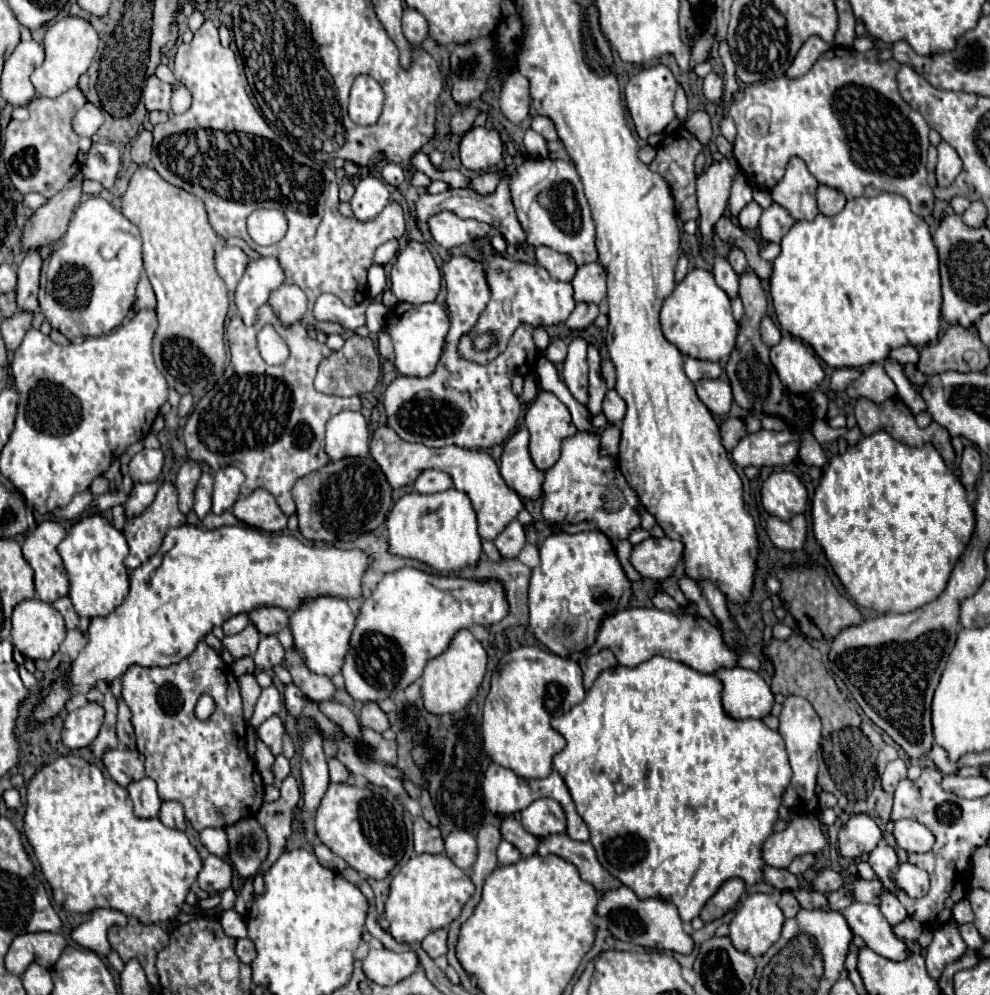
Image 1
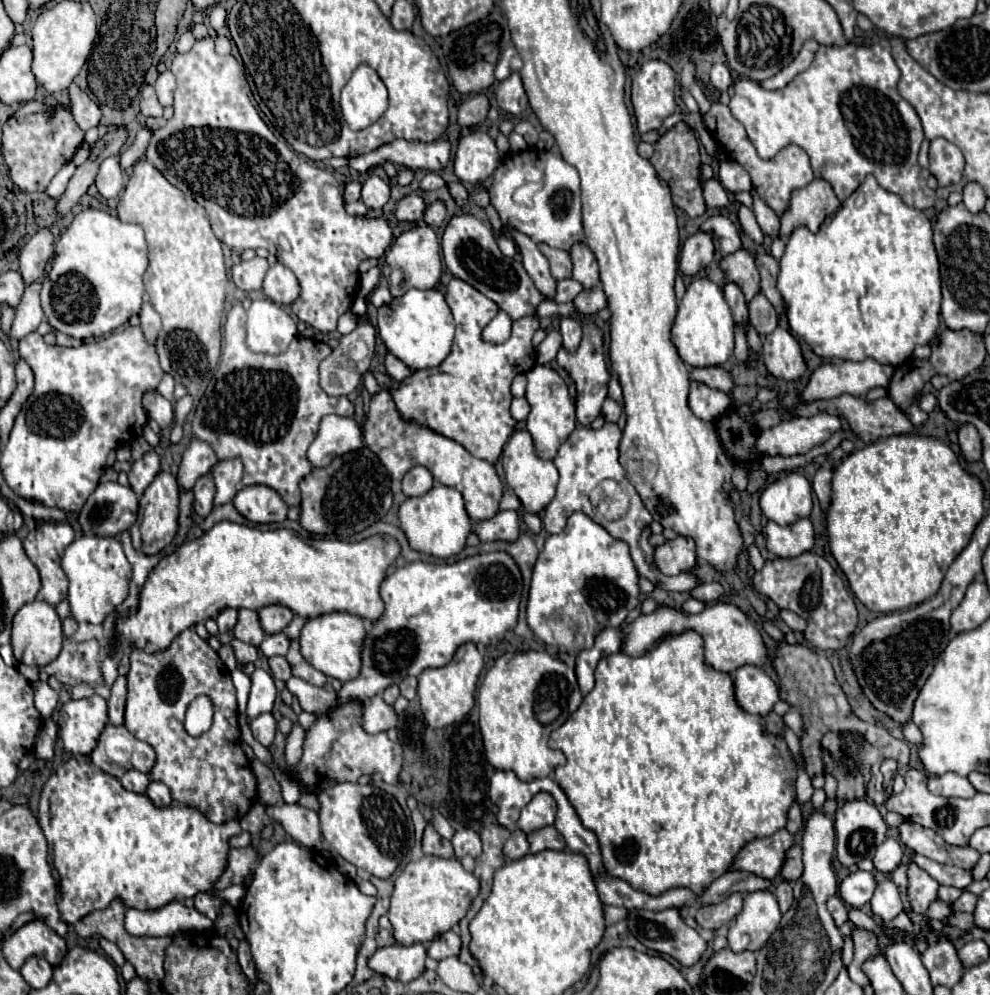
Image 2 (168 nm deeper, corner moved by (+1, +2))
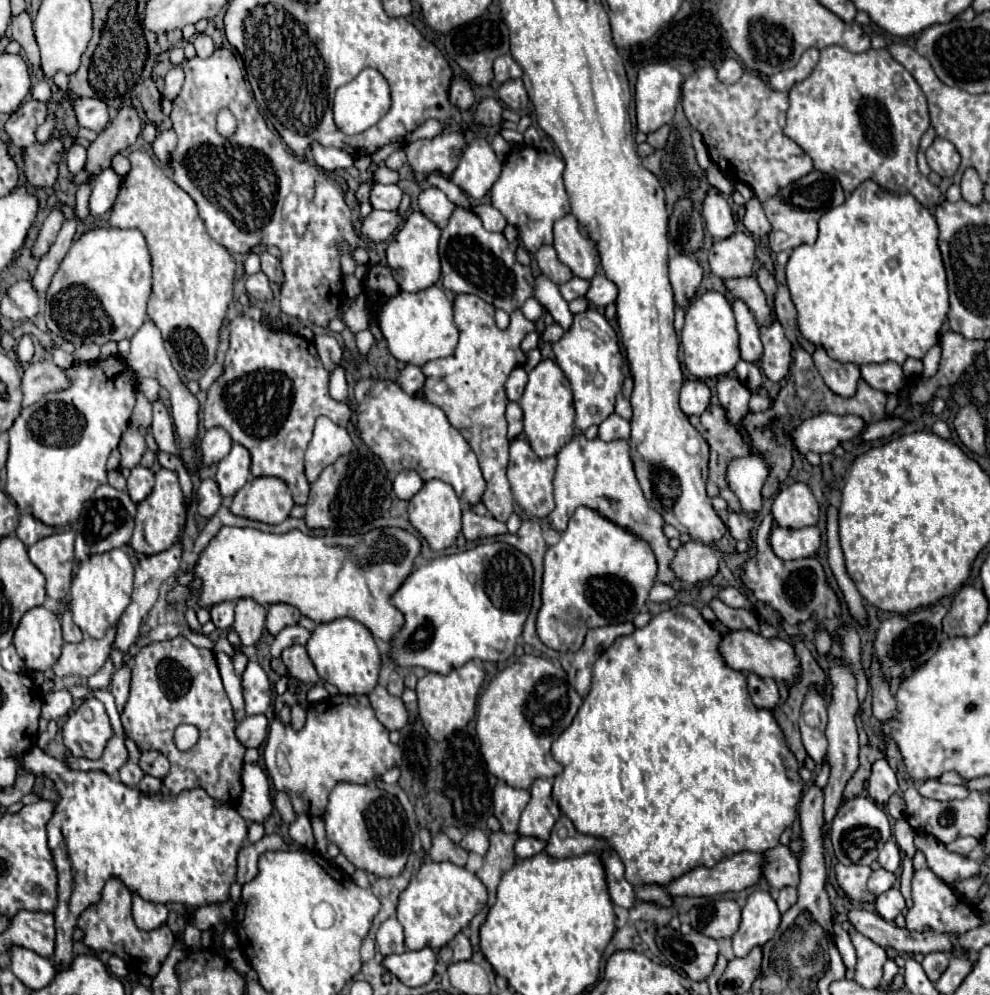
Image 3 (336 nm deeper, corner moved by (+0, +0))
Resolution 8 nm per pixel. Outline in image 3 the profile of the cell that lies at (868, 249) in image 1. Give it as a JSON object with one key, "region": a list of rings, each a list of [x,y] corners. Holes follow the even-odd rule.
{"region":[[[865,180],[859,184],[859,188],[837,208],[825,212],[819,220],[819,236],[815,244],[801,244],[793,250],[787,262],[787,286],[791,290],[791,300],[797,308],[797,324],[801,336],[811,342],[815,348],[825,348],[825,352],[839,360],[839,362],[853,362],[857,366],[861,364],[881,364],[881,362],[897,362],[905,364],[907,358],[923,358],[929,348],[933,348],[939,342],[939,330],[945,322],[947,310],[949,310],[949,294],[947,294],[947,278],[945,268],[941,262],[941,252],[938,246],[938,226],[935,218],[929,214],[925,206],[921,206],[911,194],[897,196],[891,192],[881,190],[873,180]]]}

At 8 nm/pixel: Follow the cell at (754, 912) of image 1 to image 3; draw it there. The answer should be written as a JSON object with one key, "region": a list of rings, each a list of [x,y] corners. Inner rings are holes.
{"region":[[[757,890],[743,906],[739,930],[733,934],[735,956],[747,956],[755,946],[765,946],[779,928],[781,914],[769,892]]]}

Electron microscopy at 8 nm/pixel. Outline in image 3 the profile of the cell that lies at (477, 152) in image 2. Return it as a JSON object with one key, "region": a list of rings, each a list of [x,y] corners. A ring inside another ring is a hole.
{"region":[[[475,138],[465,146],[451,180],[473,198],[483,198],[501,174],[501,162],[485,138]]]}

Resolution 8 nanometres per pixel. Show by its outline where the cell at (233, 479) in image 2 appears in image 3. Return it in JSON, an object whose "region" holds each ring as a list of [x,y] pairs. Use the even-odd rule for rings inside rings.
{"region":[[[233,444],[229,456],[225,456],[219,462],[219,470],[215,476],[223,498],[233,498],[235,492],[243,488],[243,484],[251,478],[249,466],[251,466],[251,458],[249,458],[247,448]]]}

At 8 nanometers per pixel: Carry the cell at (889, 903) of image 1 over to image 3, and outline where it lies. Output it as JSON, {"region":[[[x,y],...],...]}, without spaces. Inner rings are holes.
{"region":[[[889,888],[887,892],[879,894],[875,900],[875,910],[881,918],[885,918],[887,922],[895,920],[895,916],[905,908],[905,898],[901,896],[899,888]]]}

